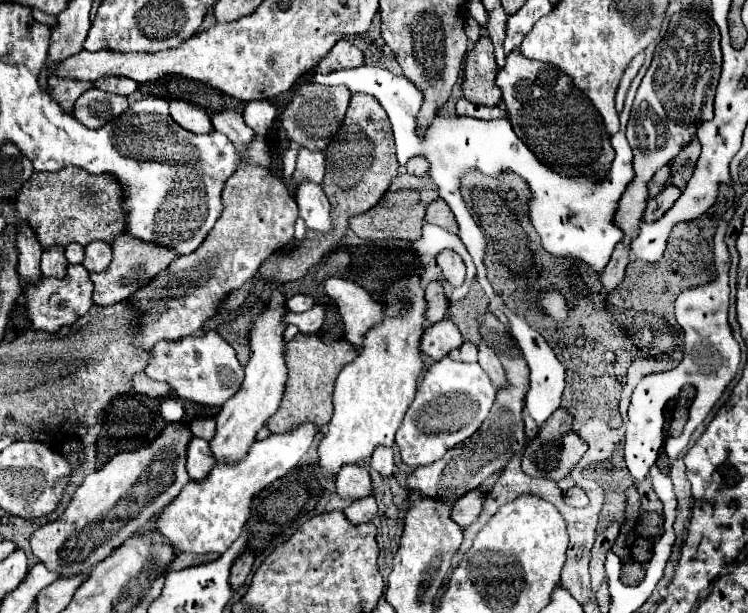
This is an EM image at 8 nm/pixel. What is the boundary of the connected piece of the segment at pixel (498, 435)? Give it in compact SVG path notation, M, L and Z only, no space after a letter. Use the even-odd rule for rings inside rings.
M482 312L480 316L490 316L490 318L486 318L486 330L484 330L486 336L484 338L486 338L488 346L502 360L502 366L506 368L506 372L510 372L510 392L498 392L496 404L490 410L488 420L478 428L478 432L474 436L464 440L456 448L450 448L440 460L432 462L428 466L416 468L412 474L406 476L408 488L420 490L424 496L440 498L450 504L454 500L458 500L458 496L462 496L464 492L478 488L490 476L502 472L502 468L506 466L510 456L524 450L524 444L526 444L524 420L522 420L522 408L524 408L524 398L526 398L526 362L522 360L522 352L520 352L516 340L512 338L512 334L506 332L504 324L490 312Z

